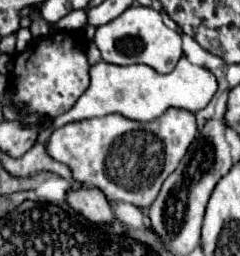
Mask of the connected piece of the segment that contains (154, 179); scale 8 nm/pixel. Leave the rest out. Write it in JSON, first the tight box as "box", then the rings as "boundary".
{"box":[46,107,196,209],"boundary":[[[170,107],[154,121],[140,123],[118,113],[66,123],[52,131],[46,153],[68,165],[72,177],[100,189],[110,203],[134,203],[138,209],[148,209],[160,193],[164,179],[178,167],[188,147],[196,139],[196,117],[192,111]]]}

